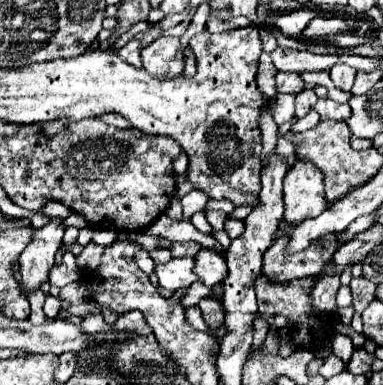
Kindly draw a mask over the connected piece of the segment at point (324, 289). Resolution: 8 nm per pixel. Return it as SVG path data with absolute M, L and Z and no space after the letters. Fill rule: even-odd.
M329 262L325 266L325 276L315 284L315 290L313 290L313 306L323 310L323 312L329 312L329 314L335 314L337 312L337 304L335 304L335 294L341 286L339 282L339 274L333 272L333 262Z

